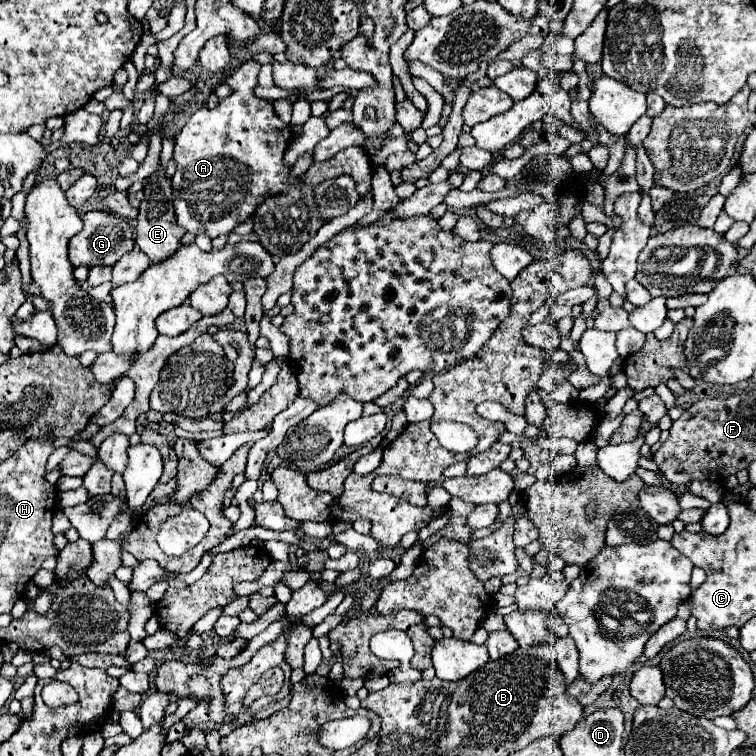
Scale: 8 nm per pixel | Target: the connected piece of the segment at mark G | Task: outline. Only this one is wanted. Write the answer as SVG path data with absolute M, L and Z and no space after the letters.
M88 211L84 213L82 221L84 221L84 229L78 235L74 235L68 243L68 259L74 267L114 265L122 255L132 251L134 237L132 237L132 227L126 219L114 217L112 213L106 213L106 211Z

